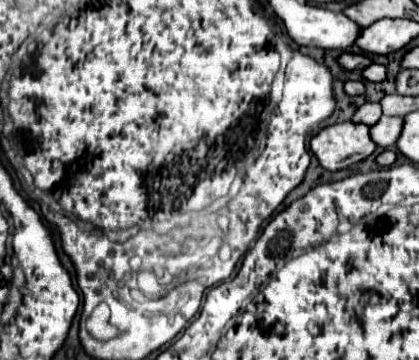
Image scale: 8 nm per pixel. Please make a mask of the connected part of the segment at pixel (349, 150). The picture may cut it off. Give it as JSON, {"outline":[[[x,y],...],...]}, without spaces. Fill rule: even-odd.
{"outline":[[[351,121],[329,125],[311,137],[311,153],[327,171],[341,171],[373,151],[375,143],[369,137],[369,127]]]}

